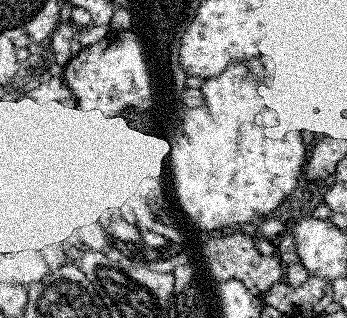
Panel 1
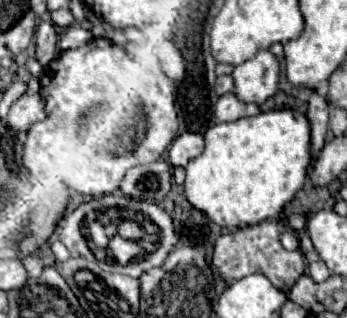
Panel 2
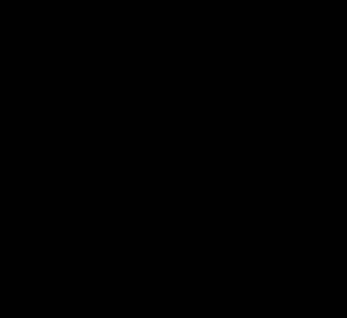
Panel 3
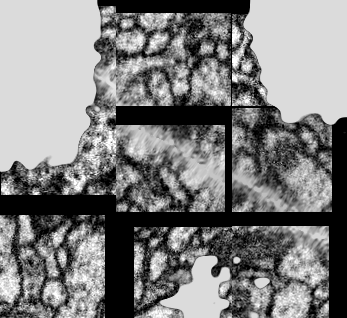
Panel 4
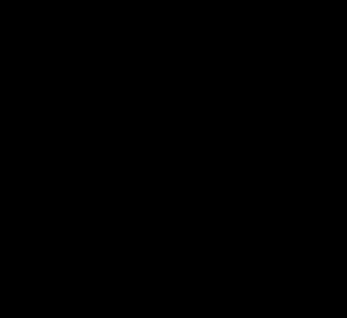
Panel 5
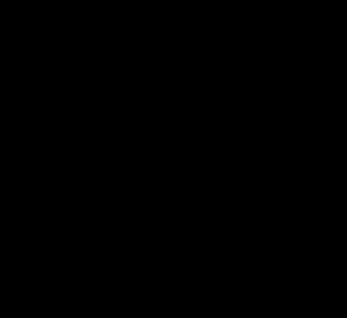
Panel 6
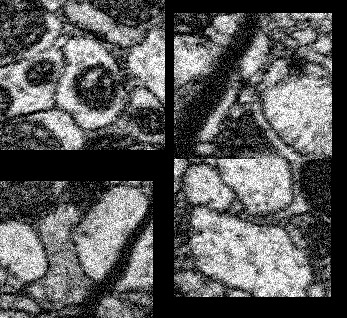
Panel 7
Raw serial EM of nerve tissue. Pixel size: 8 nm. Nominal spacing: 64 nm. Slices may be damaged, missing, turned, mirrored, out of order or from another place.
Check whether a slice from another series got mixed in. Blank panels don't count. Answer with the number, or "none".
4

